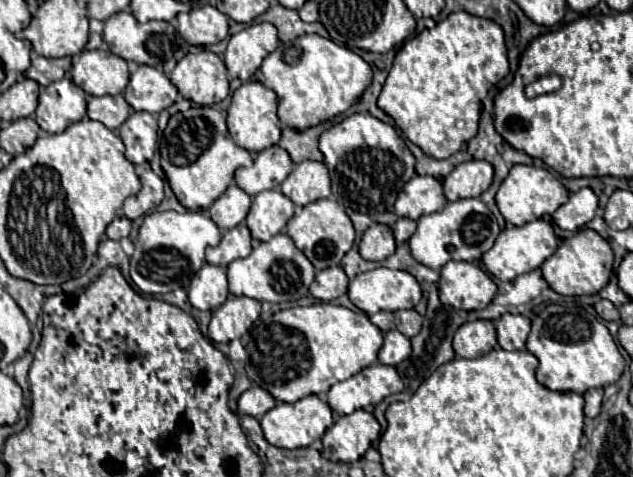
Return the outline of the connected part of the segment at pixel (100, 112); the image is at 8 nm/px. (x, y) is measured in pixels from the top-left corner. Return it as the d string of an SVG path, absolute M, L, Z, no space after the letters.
M122 94L116 96L88 96L88 118L102 122L106 128L116 130L130 116L130 106Z

